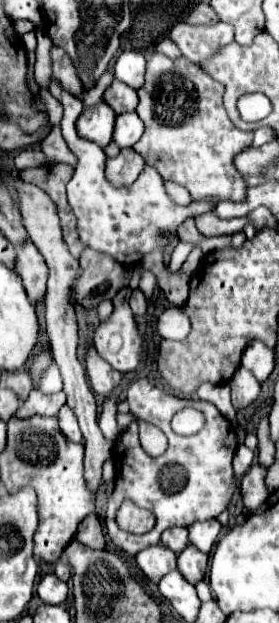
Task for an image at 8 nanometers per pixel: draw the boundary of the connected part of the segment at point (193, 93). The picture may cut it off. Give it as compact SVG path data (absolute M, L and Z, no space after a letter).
M156 52L146 62L146 82L138 90L140 104L136 108L146 130L142 138L134 144L134 150L142 154L146 164L156 168L164 180L174 180L176 184L184 186L190 192L194 202L212 198L216 200L214 206L224 200L232 200L232 202L246 200L248 188L242 174L234 168L232 158L250 146L253 141L253 132L238 130L226 116L222 94L224 94L224 84L216 82L212 76L202 72L200 66L188 62L182 56L178 60L170 60L168 56L162 56Z

